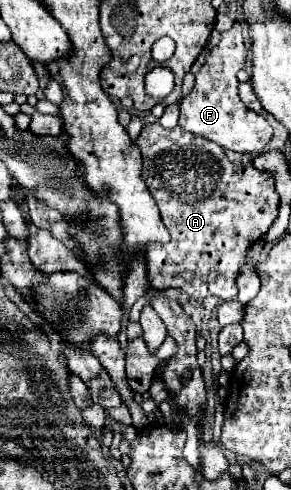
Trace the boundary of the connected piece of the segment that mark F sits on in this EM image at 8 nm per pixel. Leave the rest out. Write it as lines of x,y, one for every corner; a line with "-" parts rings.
235,22
231,30
221,34
219,44
205,56
205,62
195,74
191,94
181,100
179,126
235,152
261,152
269,144
273,128
259,114
251,112
237,94
237,72
245,68
247,62
247,48
241,30
241,24

